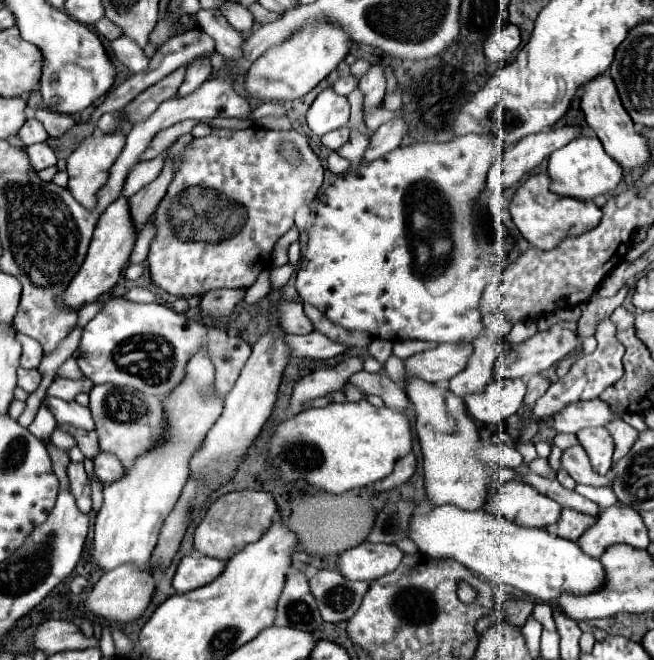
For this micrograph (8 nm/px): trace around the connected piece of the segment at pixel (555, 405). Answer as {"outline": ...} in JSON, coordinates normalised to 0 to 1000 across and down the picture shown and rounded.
{"outline":[[[927,483],[914,492],[914,502],[911,502],[911,514],[914,514],[914,526],[908,535],[902,538],[893,538],[887,541],[875,556],[872,562],[853,574],[850,580],[841,583],[841,589],[820,608],[817,614],[817,629],[820,632],[847,632],[853,629],[865,614],[878,611],[878,608],[899,608],[899,605],[911,605],[917,602],[917,595],[933,586],[939,577],[945,577],[951,568],[954,568],[954,559],[951,559],[951,538],[954,538],[954,529],[951,523],[942,517],[939,511],[939,492]]]}

